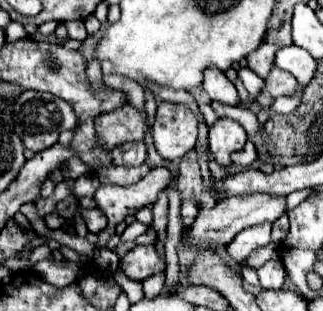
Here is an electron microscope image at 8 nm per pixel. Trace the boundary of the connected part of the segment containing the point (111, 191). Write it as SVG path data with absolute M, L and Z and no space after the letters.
M152 168L140 182L132 186L116 186L116 184L100 184L94 194L96 208L104 212L108 225L98 234L96 246L106 248L115 228L126 218L134 216L140 208L150 202L156 202L156 194L164 190L172 180L168 168Z

